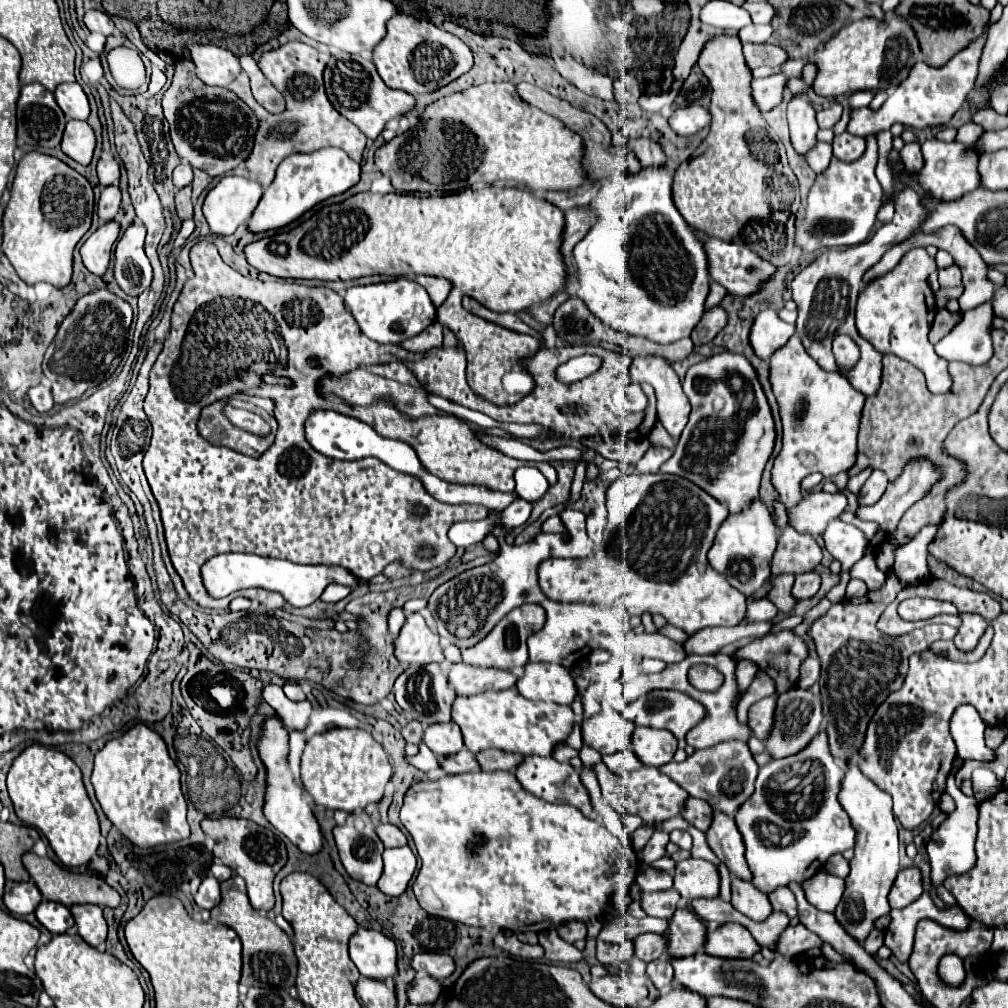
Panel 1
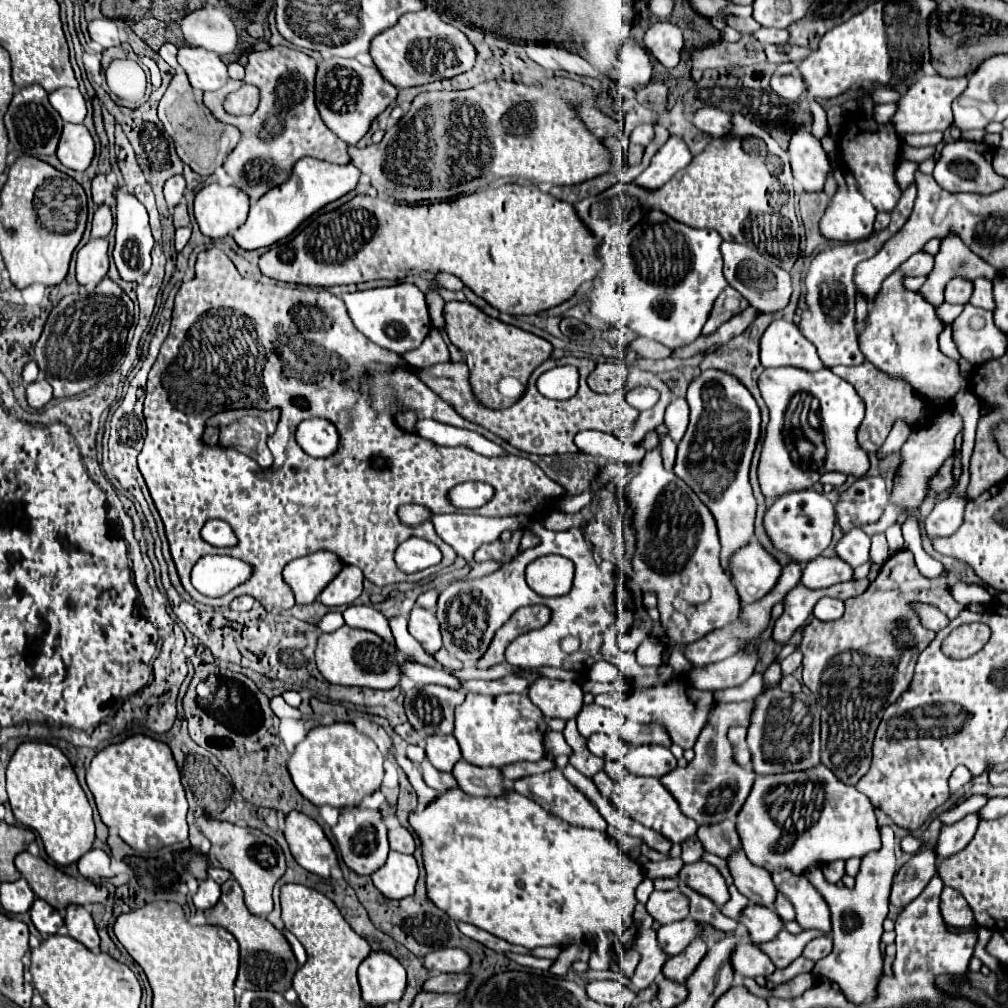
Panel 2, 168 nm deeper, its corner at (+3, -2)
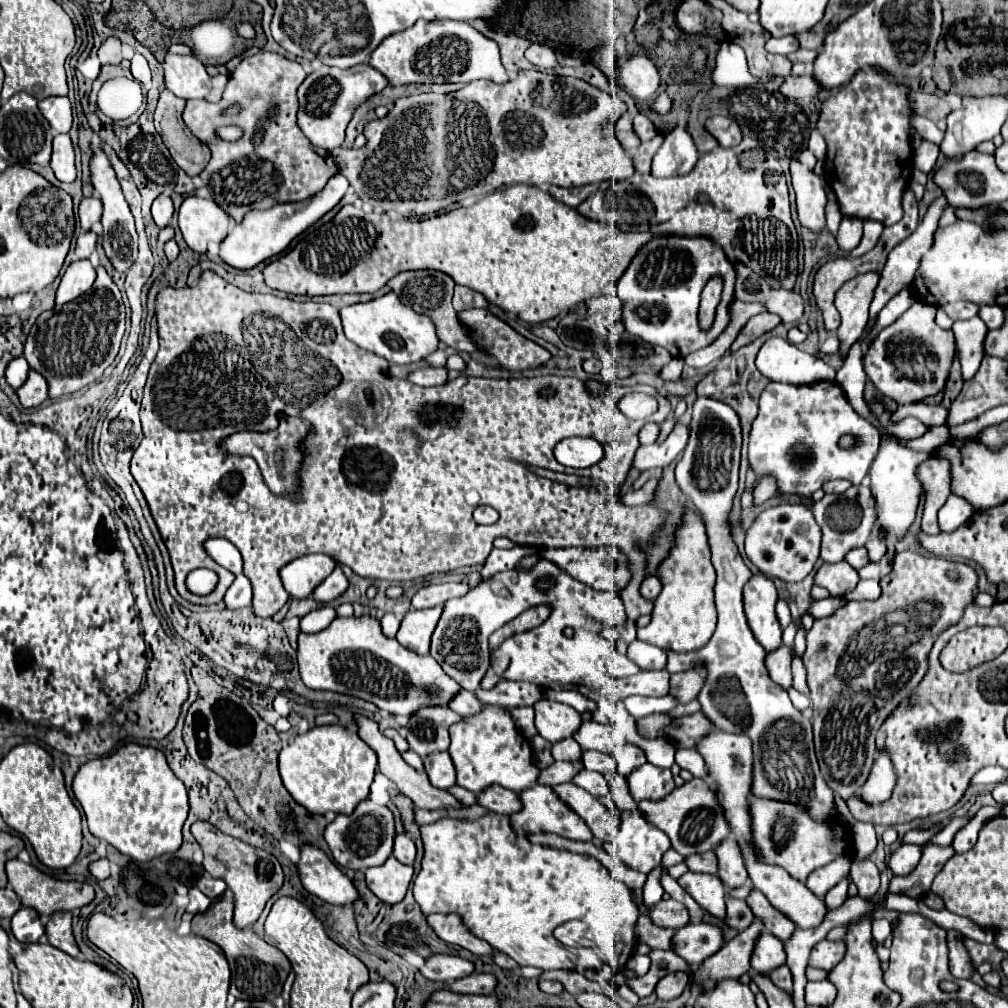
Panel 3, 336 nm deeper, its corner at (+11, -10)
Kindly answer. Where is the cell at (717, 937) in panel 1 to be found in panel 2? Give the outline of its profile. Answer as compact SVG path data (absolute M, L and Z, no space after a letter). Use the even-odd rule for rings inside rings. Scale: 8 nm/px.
M745 940L739 942L737 950L733 952L731 962L735 968L732 986L742 985L744 977L771 976L775 972L775 966L769 960L769 956L761 948Z

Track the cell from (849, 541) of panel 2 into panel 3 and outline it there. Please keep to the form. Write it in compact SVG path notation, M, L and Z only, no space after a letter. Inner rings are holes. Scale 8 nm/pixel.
M855 548L855 550L849 550L845 554L845 562L849 562L855 570L859 570L861 566L865 566L869 562L867 558L867 550L865 548Z

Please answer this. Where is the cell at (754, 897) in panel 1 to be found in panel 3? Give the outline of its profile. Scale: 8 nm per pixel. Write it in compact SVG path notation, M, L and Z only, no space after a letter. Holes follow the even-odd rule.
M761 932L755 940L755 950L751 954L751 968L761 974L767 974L769 970L773 970L781 964L785 964L783 942L779 938L775 938L773 934Z

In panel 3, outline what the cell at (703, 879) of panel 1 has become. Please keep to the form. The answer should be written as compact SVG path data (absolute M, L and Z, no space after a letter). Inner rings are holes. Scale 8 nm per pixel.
M687 872L677 882L705 912L715 918L725 918L725 888L717 876Z

